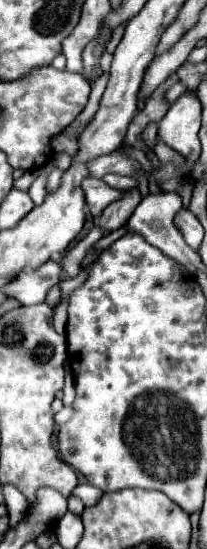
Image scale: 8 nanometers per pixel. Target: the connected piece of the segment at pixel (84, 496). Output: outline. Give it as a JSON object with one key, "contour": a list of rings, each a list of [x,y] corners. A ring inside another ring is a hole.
{"contour":[[[80,483],[80,485],[76,485],[76,487],[74,487],[72,495],[74,495],[74,497],[78,497],[86,507],[90,507],[90,505],[94,505],[94,503],[98,503],[98,501],[100,501],[102,491],[100,491],[100,489],[96,489],[96,487],[92,487],[92,485],[88,485],[88,483]]]}

